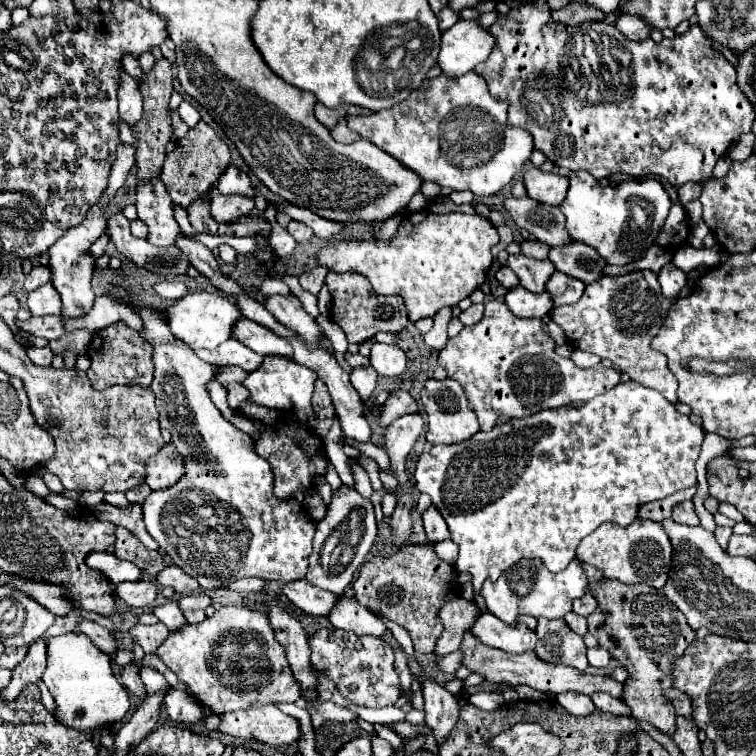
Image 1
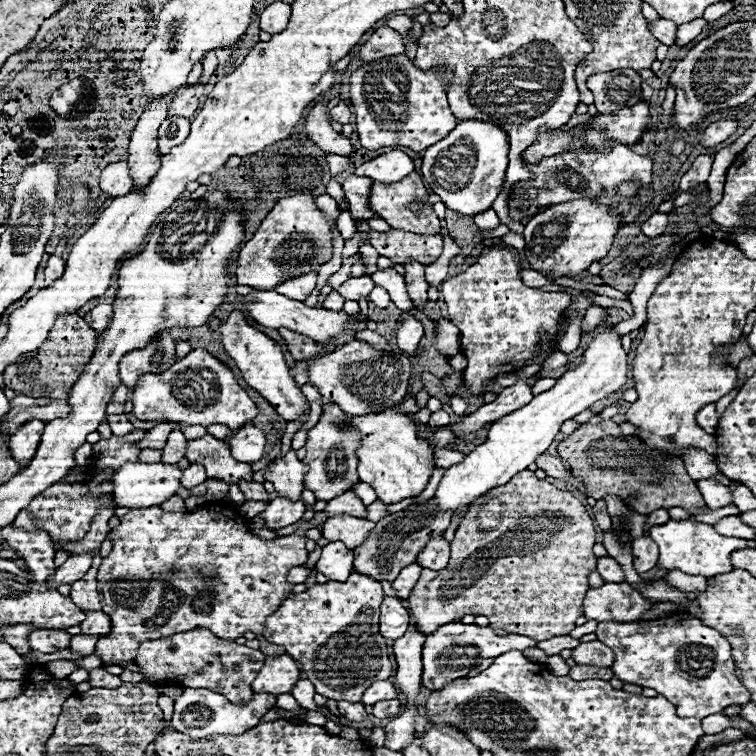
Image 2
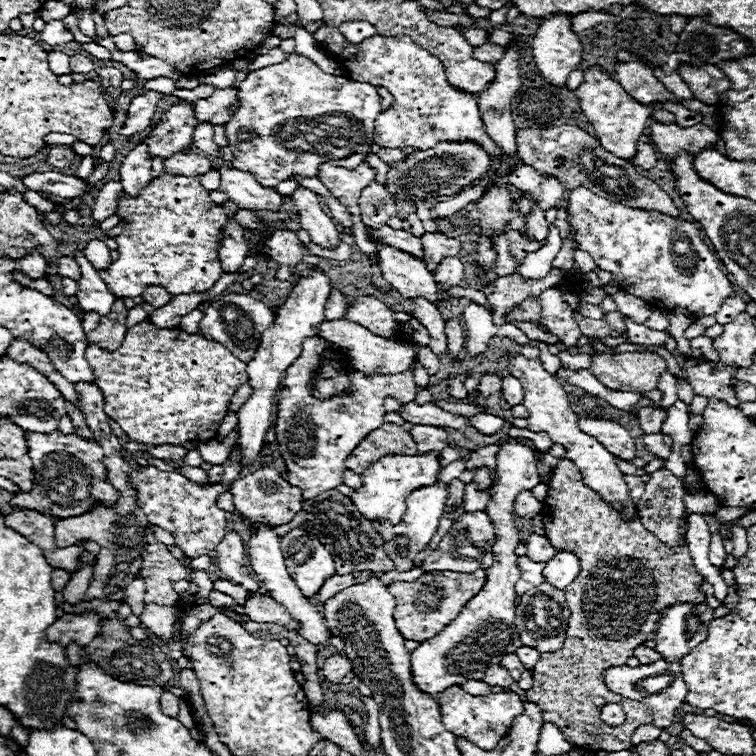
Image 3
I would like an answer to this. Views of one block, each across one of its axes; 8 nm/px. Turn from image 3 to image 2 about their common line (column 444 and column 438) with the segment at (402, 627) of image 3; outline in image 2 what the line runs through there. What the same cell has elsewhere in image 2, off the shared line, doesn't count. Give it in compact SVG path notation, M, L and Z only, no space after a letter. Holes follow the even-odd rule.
M530 470L518 472L518 476L512 476L512 480L510 480L508 484L504 484L504 486L500 486L500 488L492 488L490 492L486 492L486 494L480 496L480 498L476 498L476 500L468 506L468 510L466 510L466 514L462 516L462 522L460 522L460 526L458 526L454 538L452 538L450 564L448 564L446 568L442 568L442 570L422 570L420 580L418 580L418 584L414 586L410 598L408 598L410 616L416 620L416 626L418 626L424 634L434 632L434 628L438 628L438 626L442 626L442 624L446 624L446 622L450 622L450 620L460 620L460 618L466 616L466 614L474 614L474 616L488 616L490 626L496 628L496 630L506 630L506 632L512 632L512 634L530 636L532 640L548 640L548 638L554 638L554 636L564 636L564 634L568 634L570 630L574 630L576 618L582 616L582 612L584 612L584 610L582 610L582 600L584 600L584 596L586 596L586 592L588 592L588 574L592 574L592 572L596 570L596 560L598 560L598 558L592 554L592 546L596 544L596 542L594 542L594 534L596 534L596 532L594 532L594 520L588 516L584 504L582 504L578 498L574 498L570 492L558 490L556 486L552 486L552 484L546 482L546 480L538 480L538 478L534 476L534 472L530 472ZM484 498L500 498L502 508L504 508L498 528L494 528L494 530L490 530L490 532L480 532L480 530L476 528L476 514L478 514L478 510L482 508Z

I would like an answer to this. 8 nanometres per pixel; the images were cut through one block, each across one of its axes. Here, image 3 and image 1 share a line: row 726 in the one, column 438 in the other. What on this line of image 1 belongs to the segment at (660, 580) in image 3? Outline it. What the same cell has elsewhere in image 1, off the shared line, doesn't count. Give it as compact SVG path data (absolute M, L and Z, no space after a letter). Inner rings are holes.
M432 544L404 546L392 556L374 556L366 560L358 570L358 578L354 580L352 590L356 600L362 606L370 608L370 612L406 628L414 642L414 652L418 654L434 652L436 640L440 638L444 628L438 618L438 610L442 608L442 604L460 596L460 584L456 582L454 566L440 560Z

